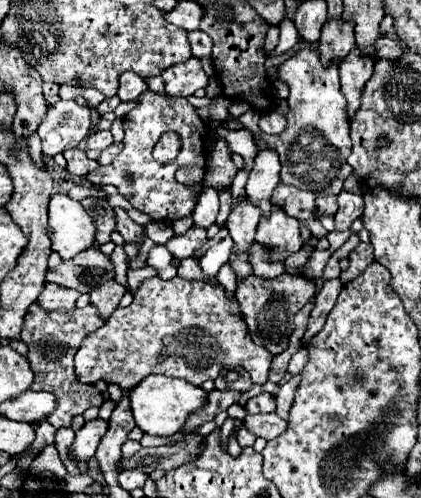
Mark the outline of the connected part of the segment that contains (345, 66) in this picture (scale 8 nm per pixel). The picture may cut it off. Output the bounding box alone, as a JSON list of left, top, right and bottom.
[340,50,374,120]

